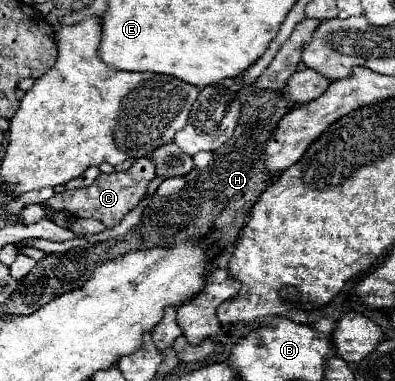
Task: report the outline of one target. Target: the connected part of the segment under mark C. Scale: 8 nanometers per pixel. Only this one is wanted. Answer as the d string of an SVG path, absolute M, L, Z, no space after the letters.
M148 157L134 161L134 165L128 171L114 171L114 173L100 173L98 179L90 187L80 187L80 189L70 189L64 193L54 193L52 199L48 199L44 205L48 207L48 217L54 211L70 211L78 217L94 217L102 221L106 227L118 225L126 213L130 213L146 195L148 183L156 177L154 165Z

